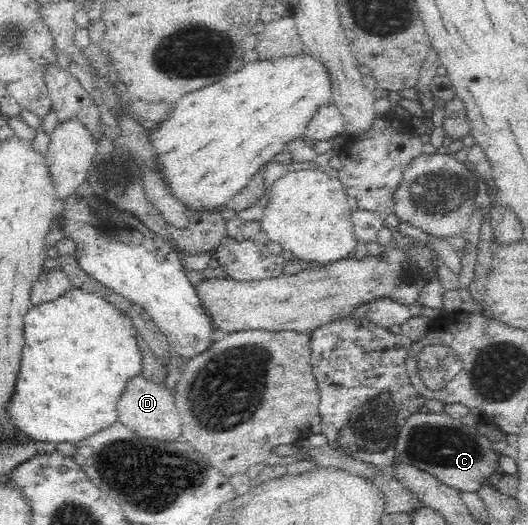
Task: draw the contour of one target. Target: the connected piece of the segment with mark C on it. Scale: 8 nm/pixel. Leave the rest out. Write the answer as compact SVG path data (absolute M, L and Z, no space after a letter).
M445 412L411 414L395 446L401 462L434 475L458 492L479 492L487 477L496 471L502 472L499 468L502 454L495 453L493 442L482 436L477 428L466 426Z

